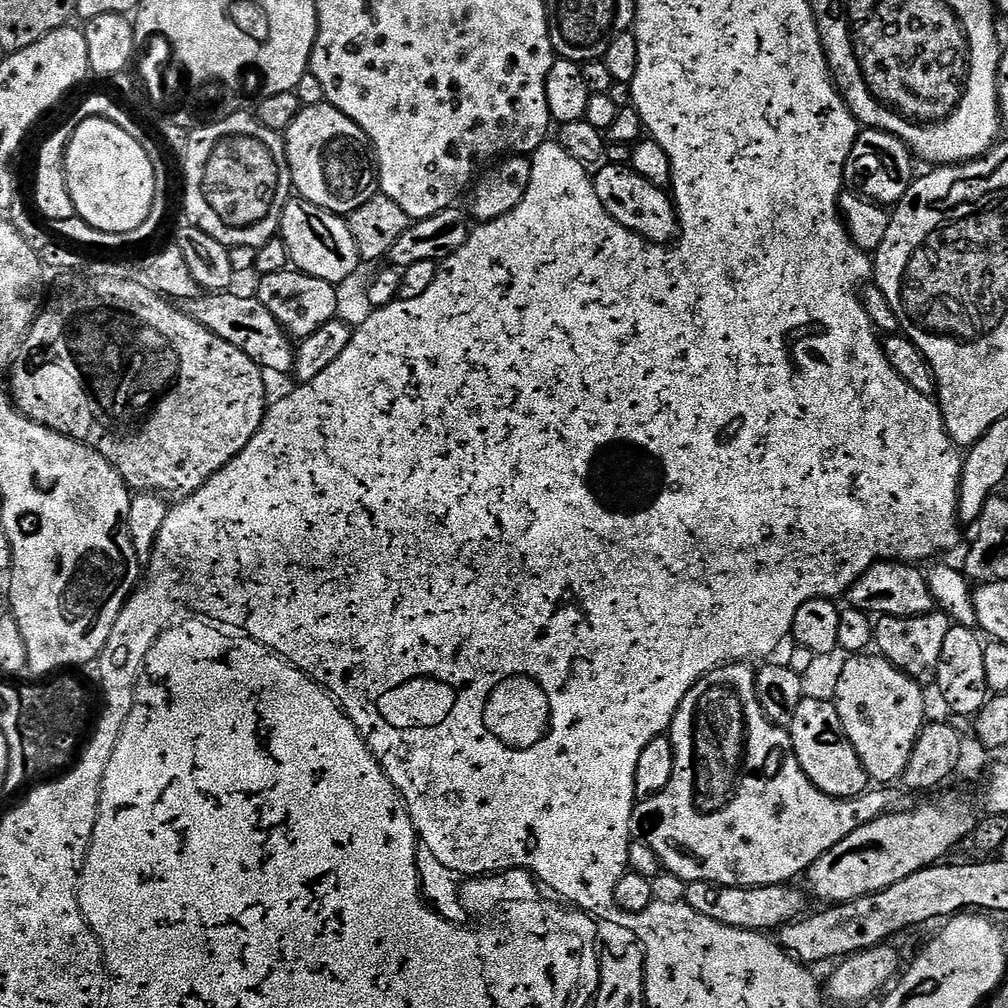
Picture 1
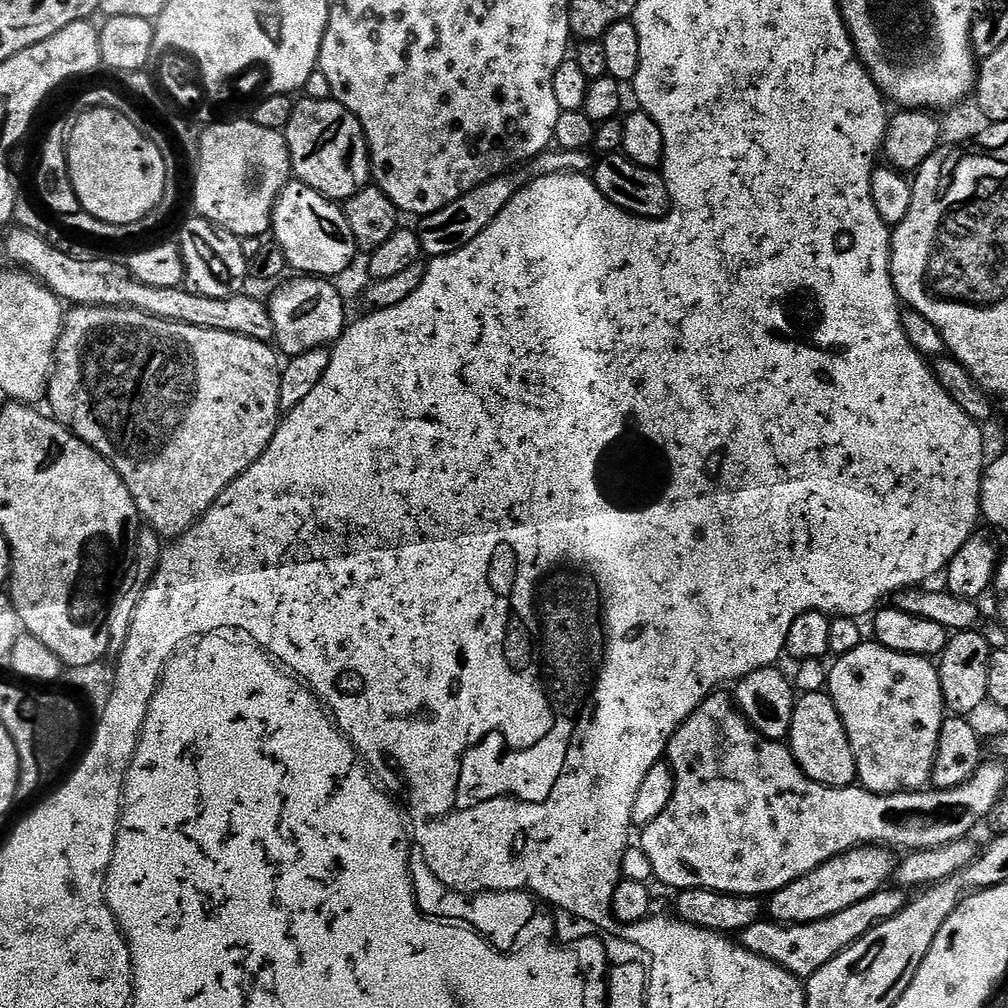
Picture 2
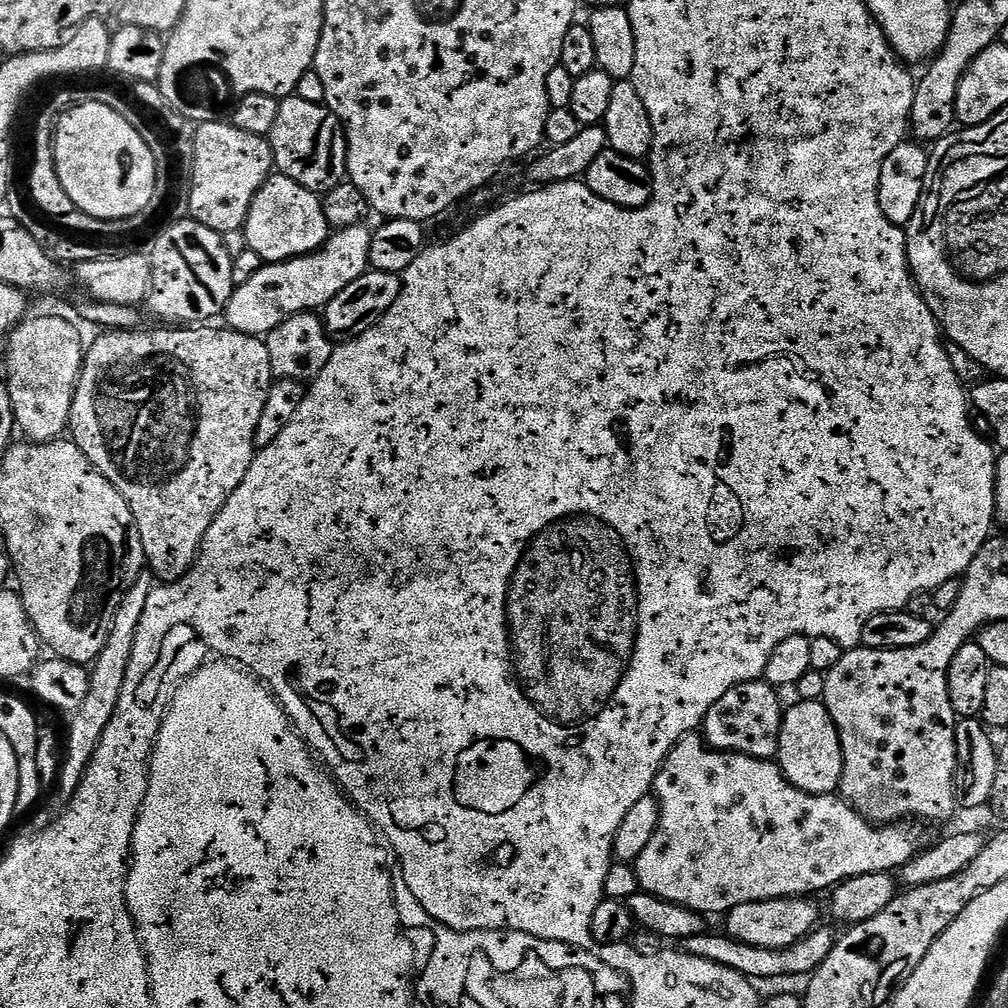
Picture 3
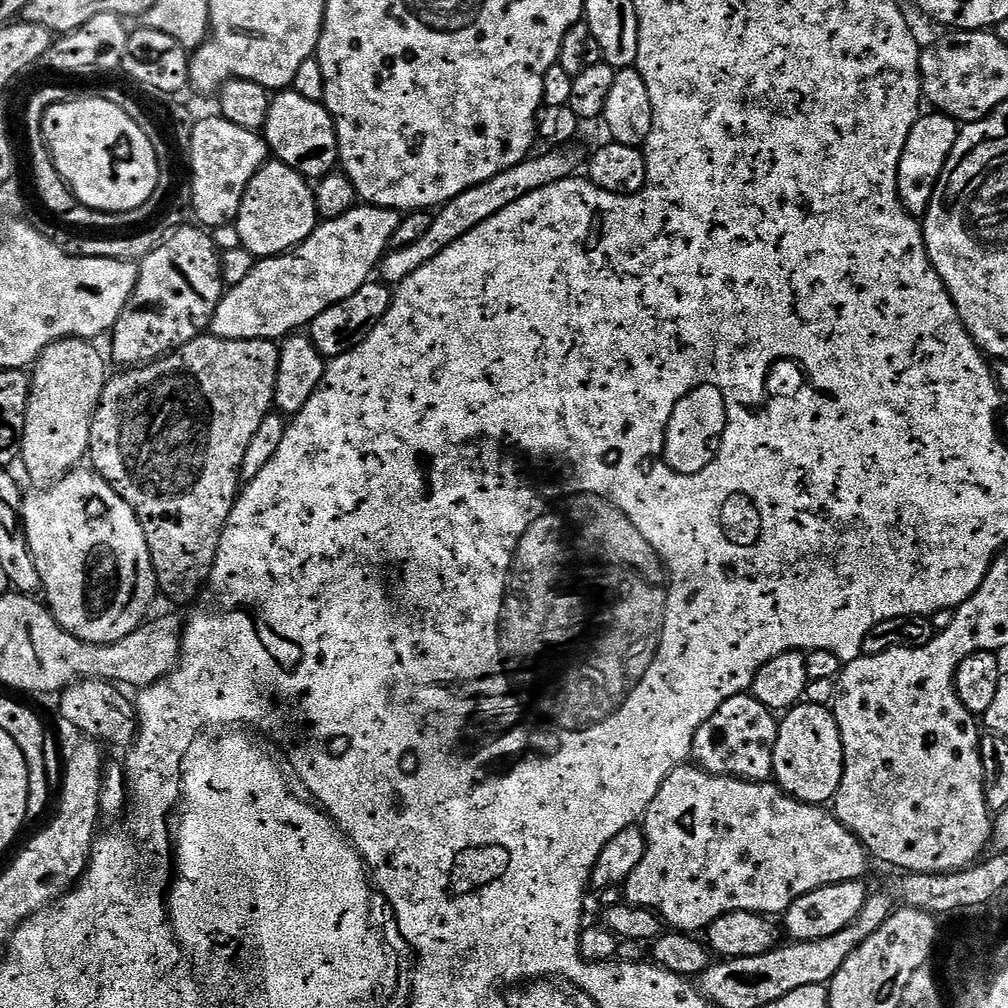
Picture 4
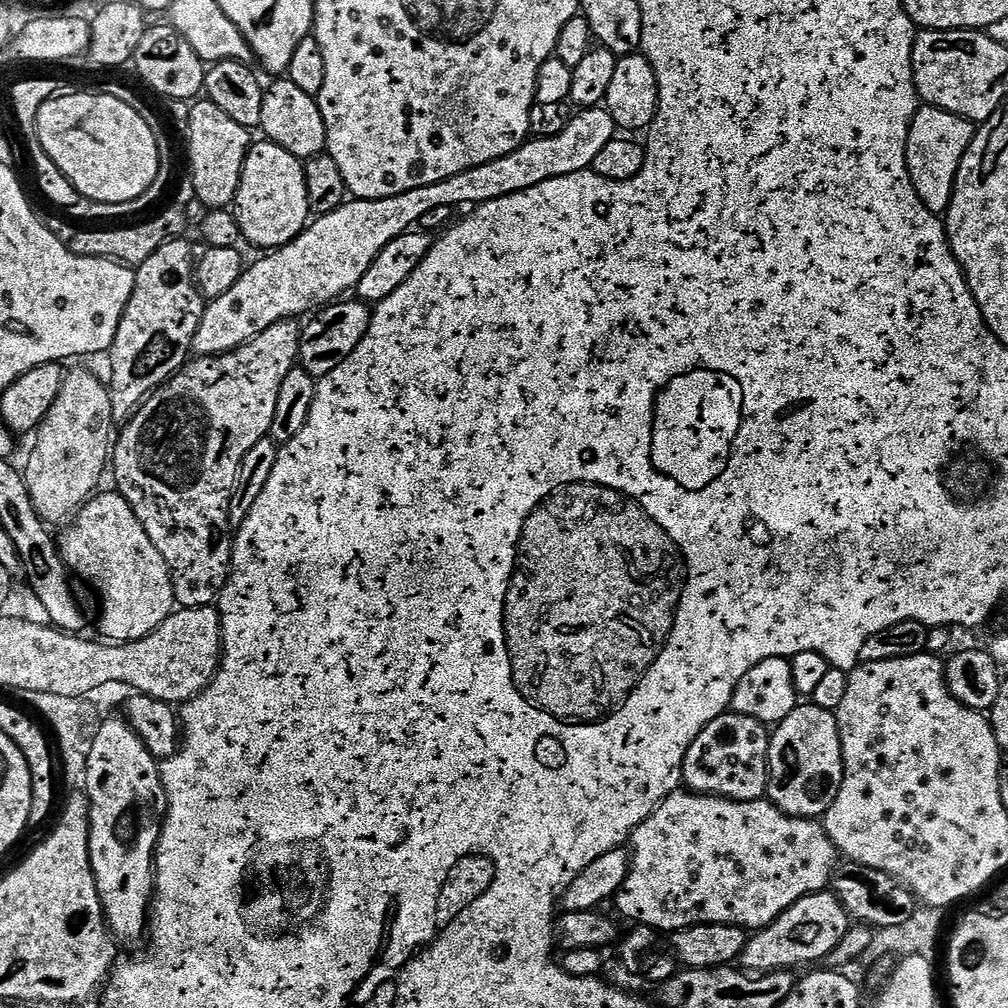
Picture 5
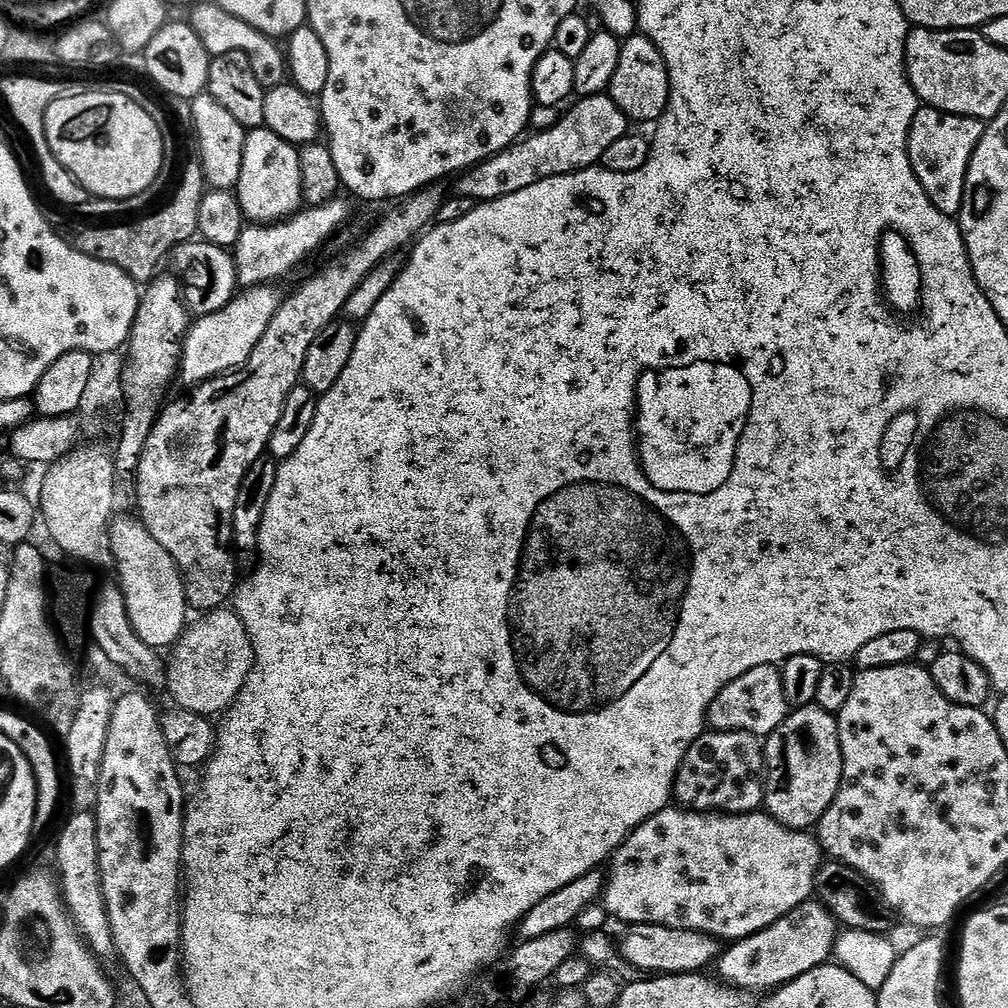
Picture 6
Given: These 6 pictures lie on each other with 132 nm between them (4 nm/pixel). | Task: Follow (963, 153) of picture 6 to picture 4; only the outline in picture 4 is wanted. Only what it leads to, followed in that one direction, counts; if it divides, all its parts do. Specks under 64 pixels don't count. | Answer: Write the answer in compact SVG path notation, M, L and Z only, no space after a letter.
M935 110L921 115L910 130L910 138L906 138L906 146L902 150L902 158L898 166L898 194L904 203L904 209L920 218L927 212L936 184L940 181L942 170L950 158L950 150L954 150L954 142L958 138L960 128L957 121L943 112Z

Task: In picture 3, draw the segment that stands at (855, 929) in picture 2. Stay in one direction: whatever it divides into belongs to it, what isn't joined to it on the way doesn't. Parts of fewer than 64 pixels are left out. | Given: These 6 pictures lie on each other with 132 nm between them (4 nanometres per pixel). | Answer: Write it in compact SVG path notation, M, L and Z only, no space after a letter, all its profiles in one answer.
M825 926L817 927L807 934L803 939L795 943L794 946L780 949L778 951L766 948L752 947L748 943L740 943L731 936L722 933L711 934L705 932L702 935L695 935L683 941L683 949L694 954L696 957L706 958L708 961L718 962L719 965L730 966L731 969L738 970L744 976L752 980L770 980L782 976L805 976L811 975L822 962L829 957L830 950L836 944L836 934Z

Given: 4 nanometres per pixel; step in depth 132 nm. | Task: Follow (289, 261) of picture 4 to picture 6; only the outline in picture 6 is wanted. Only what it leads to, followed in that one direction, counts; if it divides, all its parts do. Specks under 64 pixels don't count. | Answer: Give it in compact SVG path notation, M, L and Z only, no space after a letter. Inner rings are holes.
M611 95L586 96L575 102L577 104L568 113L565 111L552 129L533 131L497 156L467 169L459 177L459 195L477 202L497 200L506 198L506 194L518 194L518 190L526 190L526 186L534 186L534 182L599 165L606 150L610 150L618 138L629 135L630 121L613 102ZM272 286L245 287L239 294L233 296L230 303L222 306L222 310L209 316L199 317L189 327L188 335L184 337L184 353L180 358L178 380L180 378L182 383L188 384L187 386L199 386L205 380L213 380L216 376L231 374L236 369L244 367L248 363L254 346L258 346L262 334L266 334L266 326L270 326L274 314L281 306L281 293L276 293L274 289L275 287Z

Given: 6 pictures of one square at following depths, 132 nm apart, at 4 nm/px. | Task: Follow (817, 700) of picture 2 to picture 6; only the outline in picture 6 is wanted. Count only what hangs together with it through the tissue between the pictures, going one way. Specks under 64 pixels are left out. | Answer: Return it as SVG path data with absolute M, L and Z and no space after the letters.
M815 706L789 711L788 717L774 729L764 744L766 779L764 782L764 804L769 816L779 824L797 830L812 830L834 802L840 789L840 779L844 763L840 749L840 726L837 717L831 712Z

